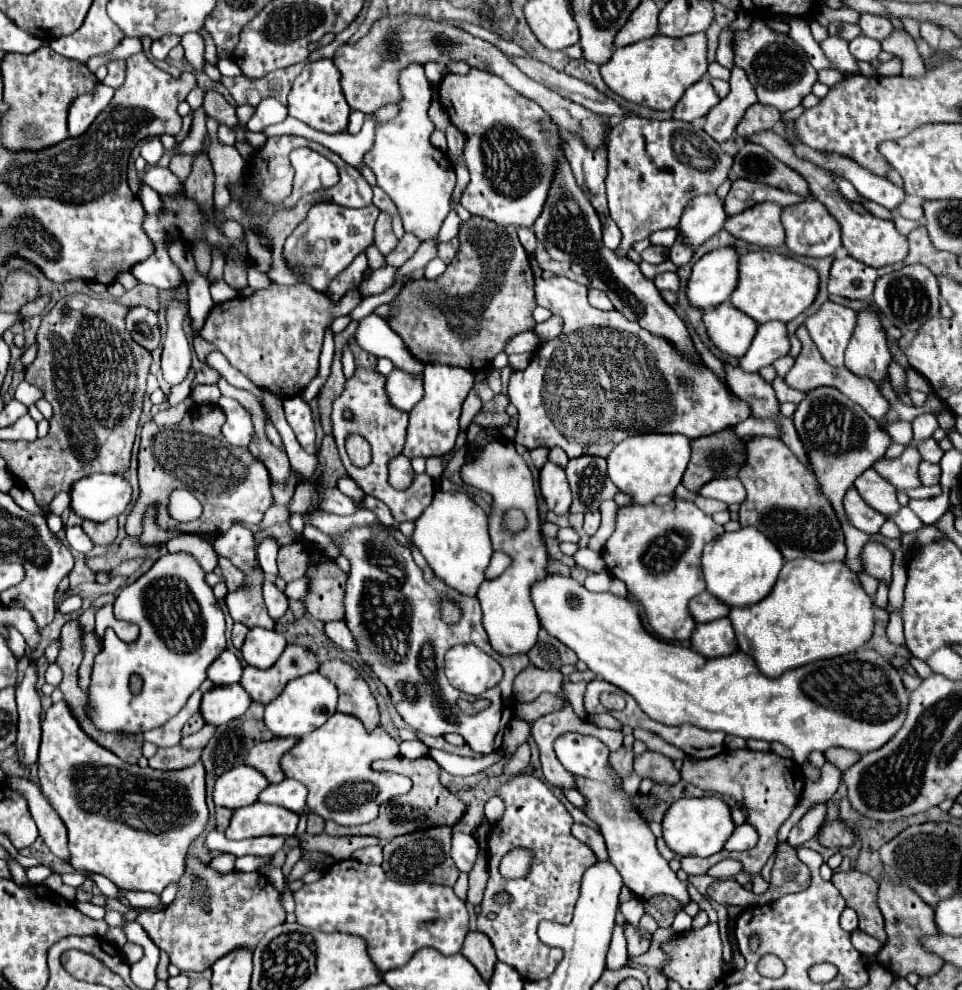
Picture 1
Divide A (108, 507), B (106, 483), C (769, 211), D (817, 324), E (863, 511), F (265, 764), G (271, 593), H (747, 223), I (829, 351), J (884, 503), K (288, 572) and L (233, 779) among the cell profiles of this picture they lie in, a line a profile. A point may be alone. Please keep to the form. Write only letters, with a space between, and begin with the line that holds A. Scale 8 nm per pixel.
A B
C H
D I
E
F
G
J
K
L

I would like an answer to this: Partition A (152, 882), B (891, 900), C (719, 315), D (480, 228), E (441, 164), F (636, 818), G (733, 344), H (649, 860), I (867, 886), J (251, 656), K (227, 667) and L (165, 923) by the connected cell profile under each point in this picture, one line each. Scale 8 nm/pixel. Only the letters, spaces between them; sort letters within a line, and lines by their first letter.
A
B
C G
D
E
F H
I
J
K
L

